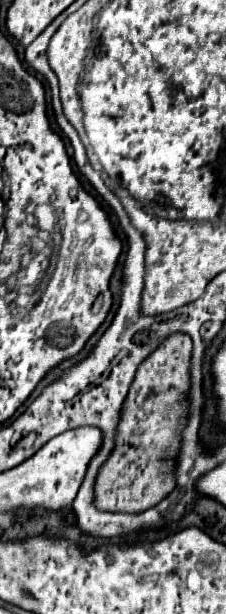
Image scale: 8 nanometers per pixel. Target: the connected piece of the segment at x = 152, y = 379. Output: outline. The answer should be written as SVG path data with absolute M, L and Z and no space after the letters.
M177 332L165 338L157 350L139 364L129 396L121 408L115 448L95 478L93 506L97 510L137 514L155 506L175 488L171 460L179 450L179 436L189 412L189 358L191 338L185 332Z

